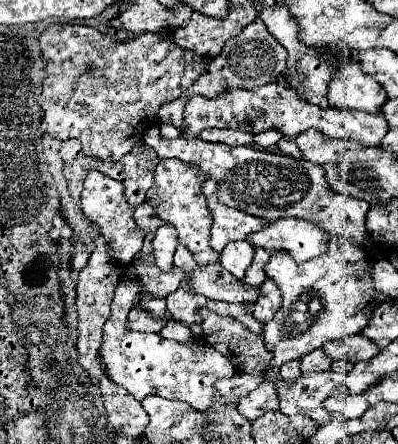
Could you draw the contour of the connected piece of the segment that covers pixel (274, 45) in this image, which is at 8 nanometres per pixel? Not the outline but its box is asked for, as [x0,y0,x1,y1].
[158,18,288,130]

